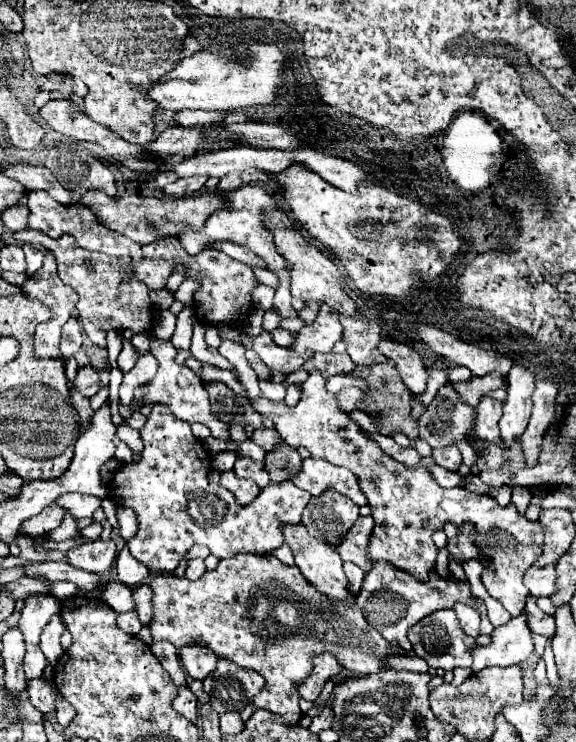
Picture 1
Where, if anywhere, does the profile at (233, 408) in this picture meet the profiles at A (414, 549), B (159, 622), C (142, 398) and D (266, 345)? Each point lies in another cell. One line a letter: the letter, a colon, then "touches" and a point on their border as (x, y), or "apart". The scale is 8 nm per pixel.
A: touches (255, 410)
B: apart
C: touches (210, 409)
D: apart

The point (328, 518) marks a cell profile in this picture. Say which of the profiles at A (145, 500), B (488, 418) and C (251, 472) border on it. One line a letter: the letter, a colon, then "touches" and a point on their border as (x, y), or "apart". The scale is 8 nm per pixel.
A: touches (304, 508)
B: apart
C: apart

